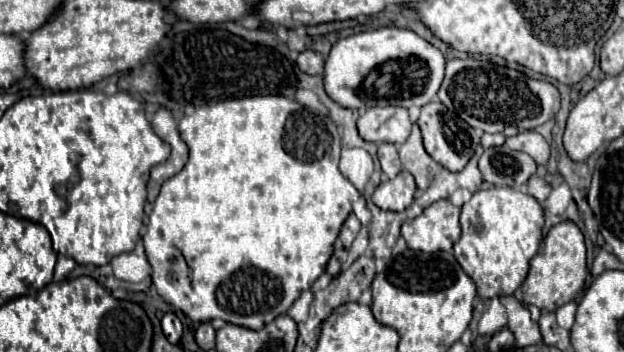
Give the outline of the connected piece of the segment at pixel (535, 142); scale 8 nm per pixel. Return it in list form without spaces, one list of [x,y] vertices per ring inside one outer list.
[[[527,130],[527,132],[519,132],[511,138],[505,140],[505,144],[511,148],[511,150],[521,150],[521,152],[527,152],[537,164],[547,164],[549,160],[549,144],[547,140],[535,132],[535,130]]]

